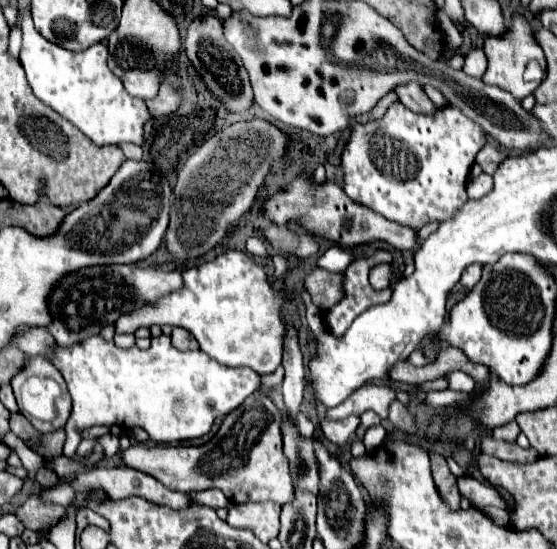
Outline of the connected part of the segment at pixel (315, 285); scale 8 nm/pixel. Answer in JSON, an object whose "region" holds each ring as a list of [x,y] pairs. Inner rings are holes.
{"region":[[[316,268],[304,278],[304,288],[310,294],[312,302],[322,312],[326,312],[342,298],[342,274],[330,274]]]}

